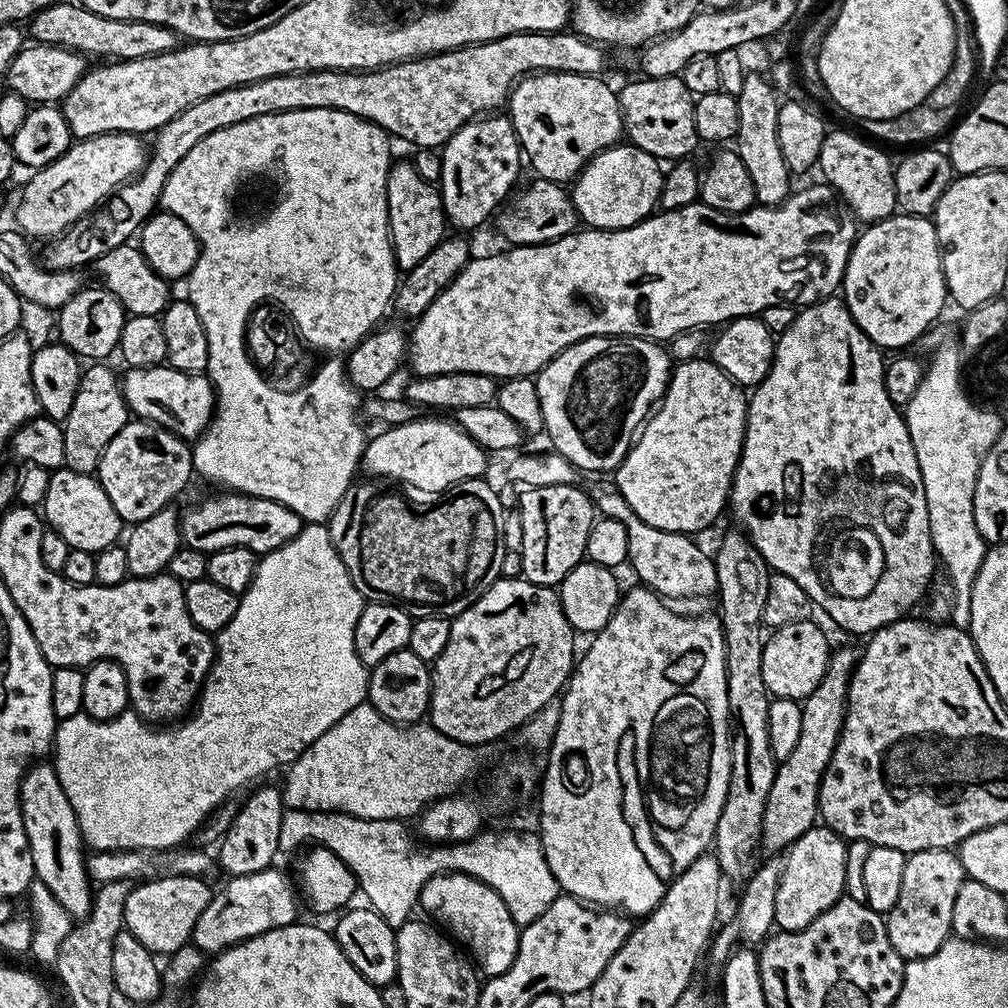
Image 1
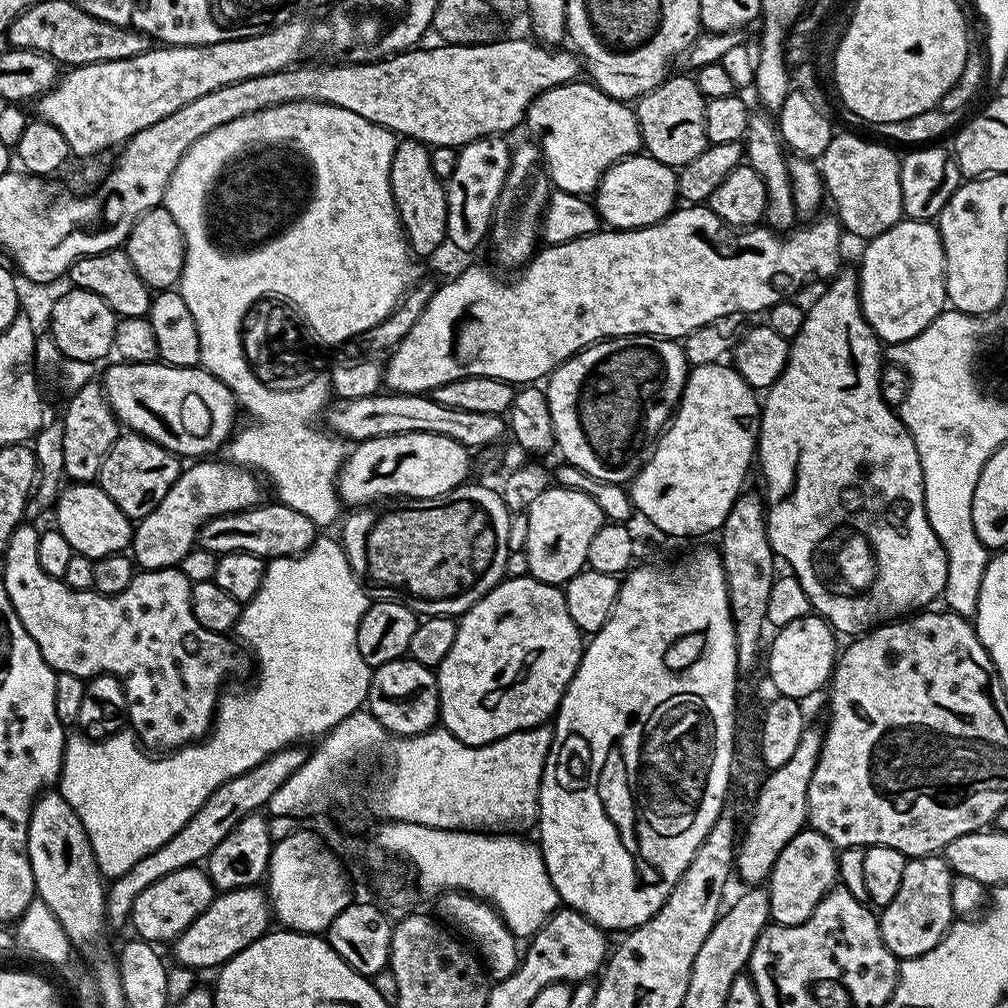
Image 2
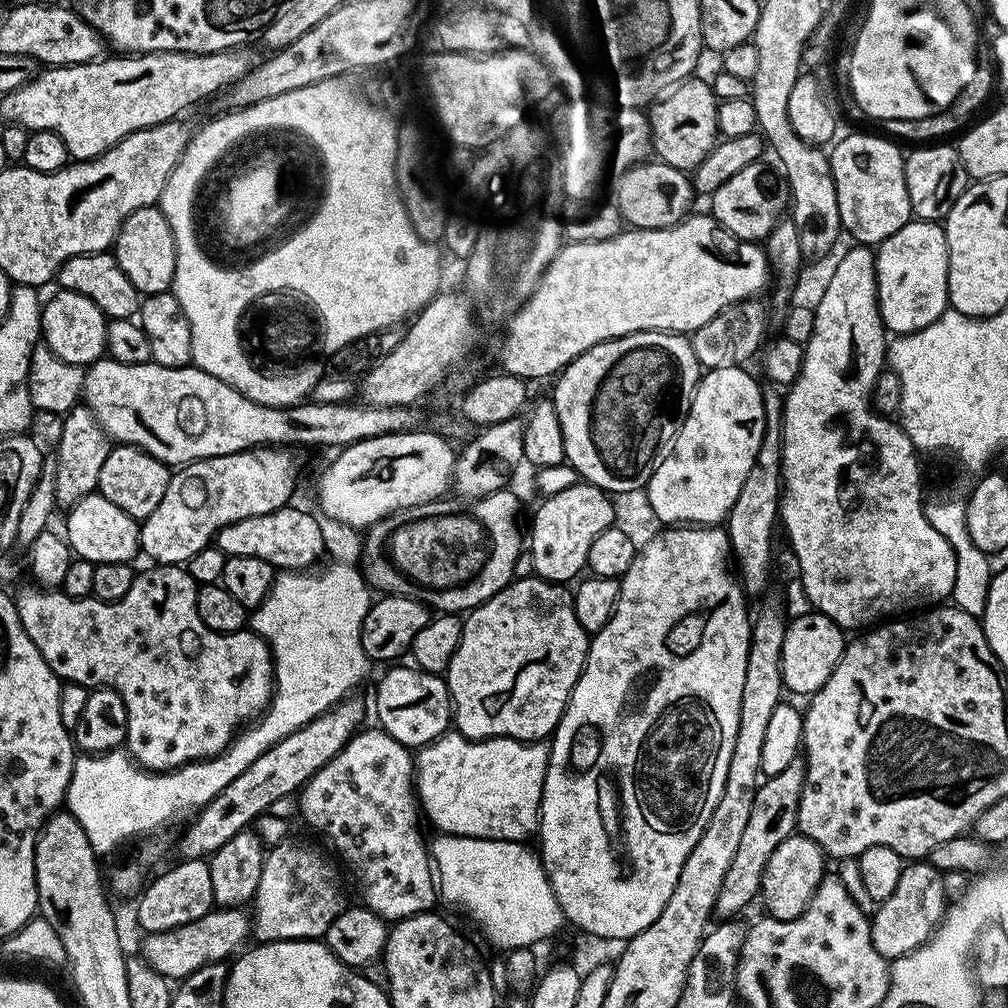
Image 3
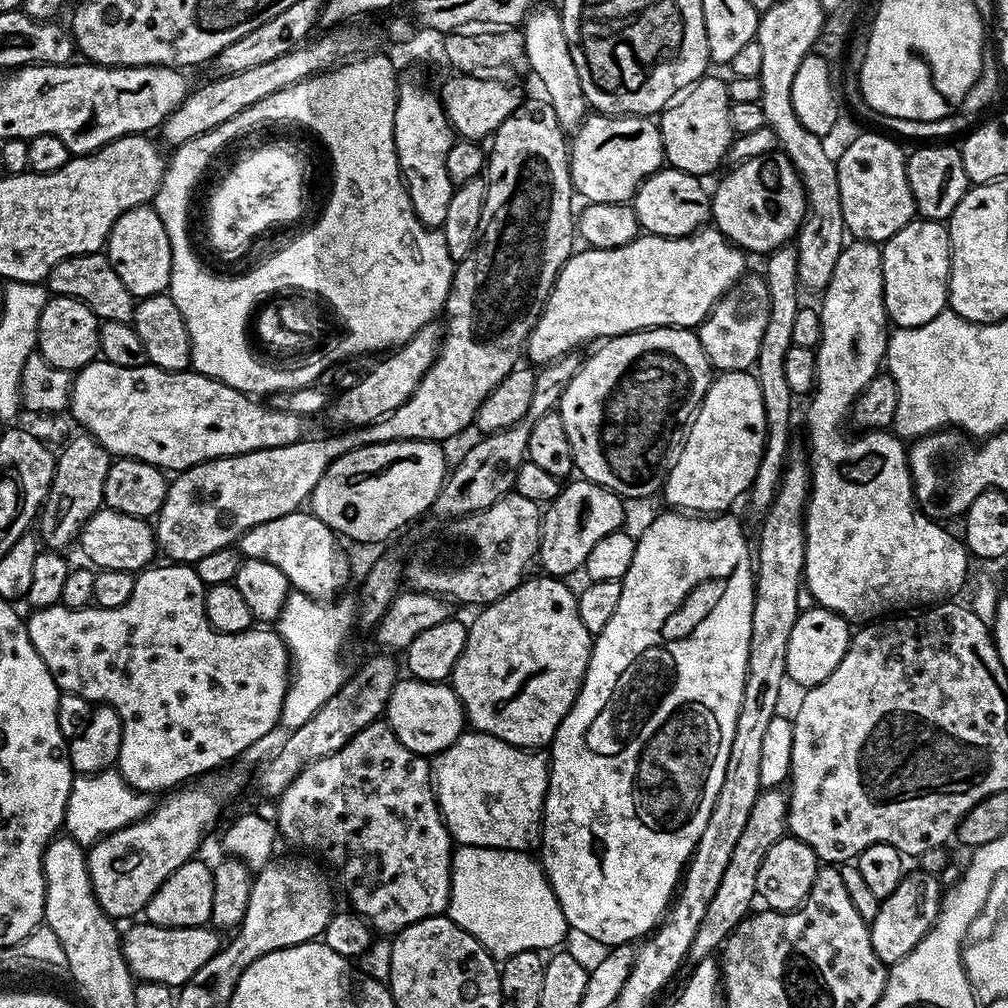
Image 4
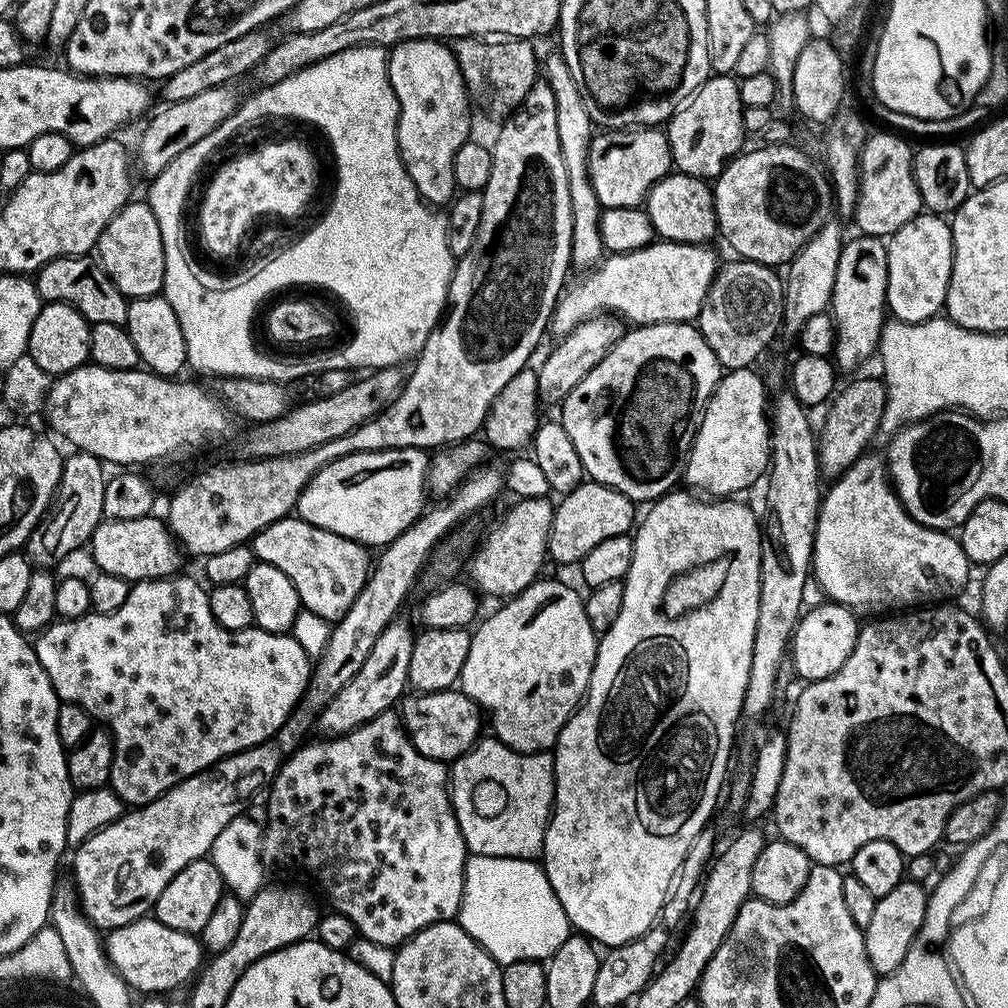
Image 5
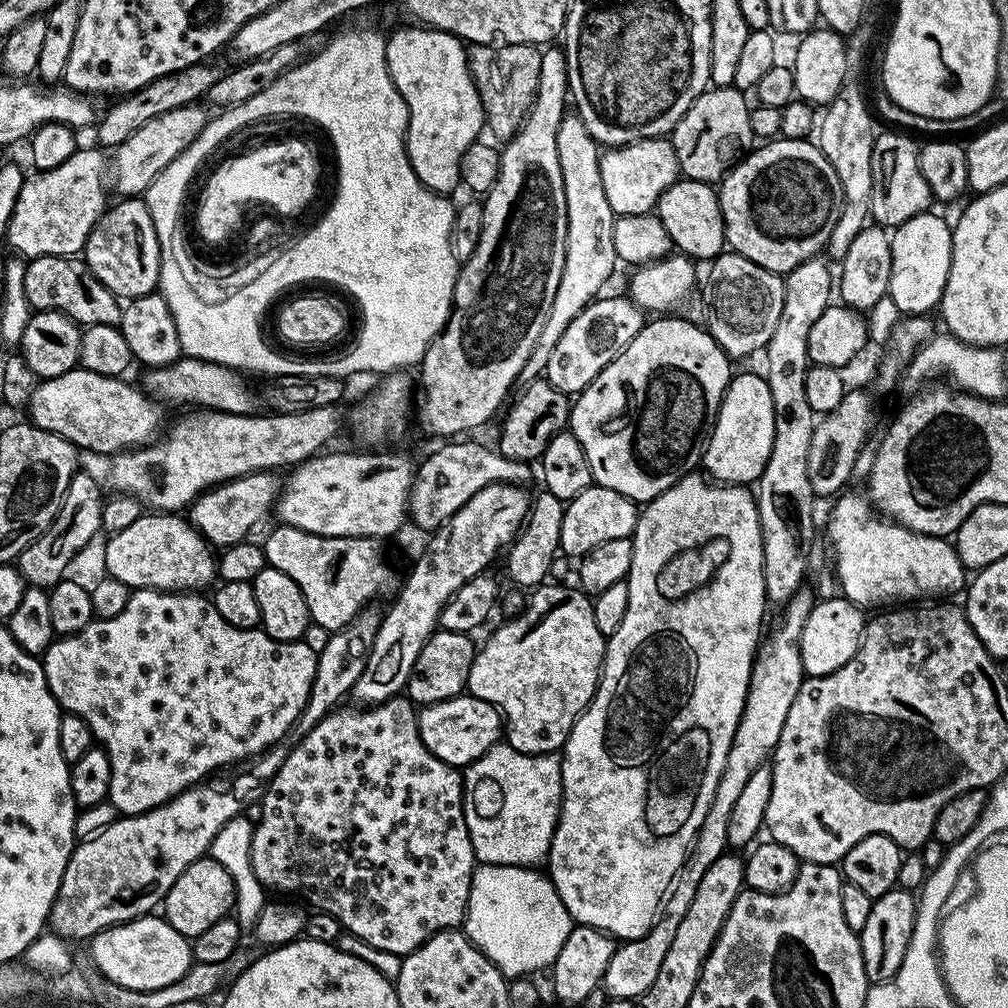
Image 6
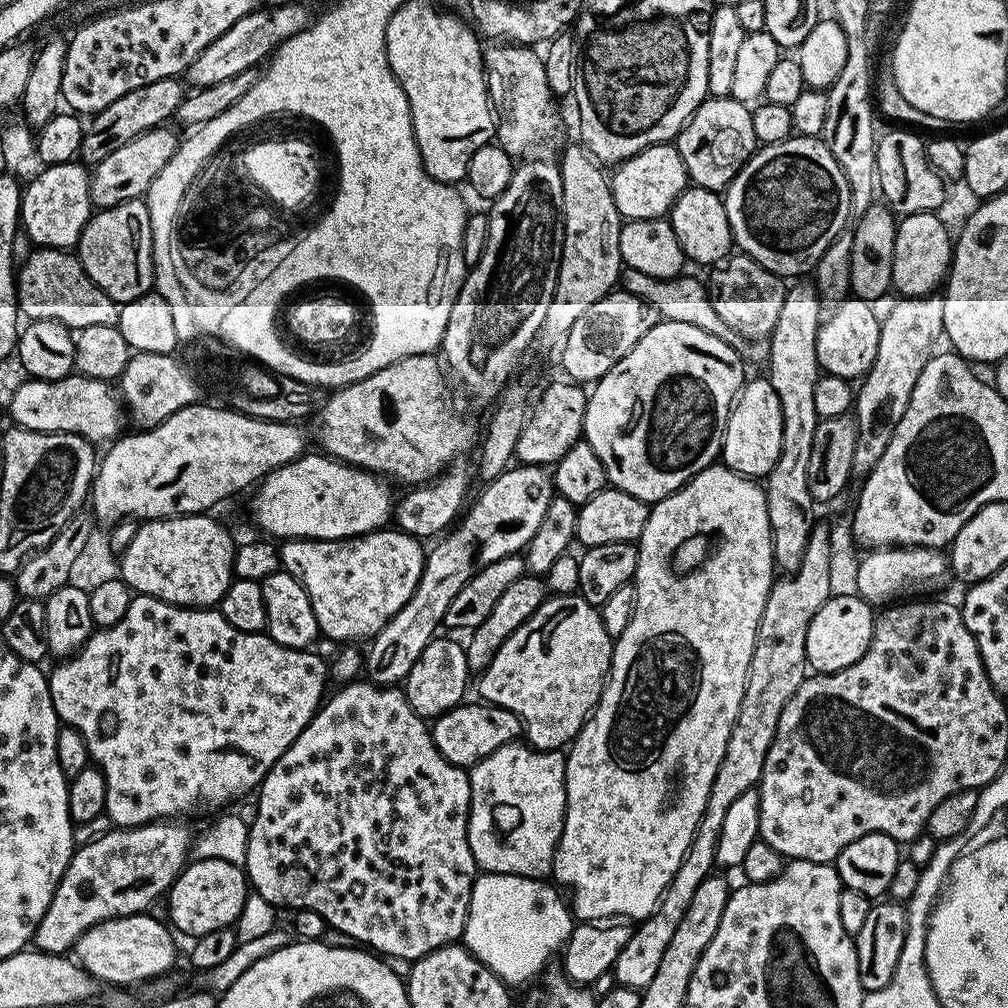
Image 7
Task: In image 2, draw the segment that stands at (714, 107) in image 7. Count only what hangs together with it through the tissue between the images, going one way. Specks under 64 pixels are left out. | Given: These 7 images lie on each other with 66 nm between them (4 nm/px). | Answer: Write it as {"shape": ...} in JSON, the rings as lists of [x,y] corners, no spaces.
{"shape":[[[669,75],[657,88],[635,101],[634,111],[643,151],[666,166],[679,170],[698,158],[709,145],[706,138],[706,98],[691,75]]]}

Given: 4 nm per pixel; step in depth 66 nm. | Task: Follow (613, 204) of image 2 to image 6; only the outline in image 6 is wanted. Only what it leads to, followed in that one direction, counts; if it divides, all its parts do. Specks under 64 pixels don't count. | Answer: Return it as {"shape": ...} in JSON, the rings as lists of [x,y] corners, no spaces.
{"shape":[[[677,178],[673,184],[661,194],[656,201],[655,215],[659,217],[662,226],[666,228],[666,234],[672,239],[673,245],[683,255],[695,258],[697,261],[712,260],[715,256],[725,251],[724,219],[720,213],[720,198],[717,189],[712,184],[703,184],[701,180]]]}

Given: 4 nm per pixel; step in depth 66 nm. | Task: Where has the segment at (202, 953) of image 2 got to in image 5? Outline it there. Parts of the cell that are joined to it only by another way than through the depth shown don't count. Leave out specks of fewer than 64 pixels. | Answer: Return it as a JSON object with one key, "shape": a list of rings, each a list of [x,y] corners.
{"shape":[[[155,918],[135,920],[121,928],[111,929],[106,936],[106,947],[116,973],[126,981],[129,989],[135,990],[137,993],[139,993],[138,991],[144,992],[140,994],[168,994],[164,992],[178,987],[179,984],[186,983],[185,985],[187,985],[202,967],[202,959],[200,960],[202,949],[199,939],[193,933],[179,932]]]}

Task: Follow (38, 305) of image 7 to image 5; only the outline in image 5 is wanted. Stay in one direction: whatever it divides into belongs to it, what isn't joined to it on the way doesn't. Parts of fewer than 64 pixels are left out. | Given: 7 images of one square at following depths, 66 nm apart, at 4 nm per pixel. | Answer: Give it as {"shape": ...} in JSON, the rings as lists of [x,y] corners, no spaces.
{"shape":[[[87,255],[59,256],[46,262],[40,267],[40,271],[35,273],[34,283],[44,302],[69,304],[88,319],[89,325],[98,322],[114,322],[124,325],[126,322],[129,297],[120,293],[99,263]]]}

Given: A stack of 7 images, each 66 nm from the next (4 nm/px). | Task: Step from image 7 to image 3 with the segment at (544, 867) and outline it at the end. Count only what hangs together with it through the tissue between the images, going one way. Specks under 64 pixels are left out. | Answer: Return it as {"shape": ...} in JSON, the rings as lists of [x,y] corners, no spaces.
{"shape":[[[449,730],[444,735],[439,736],[433,744],[425,744],[423,748],[415,753],[416,779],[414,787],[418,797],[419,807],[423,815],[432,822],[437,829],[437,833],[446,836],[465,836],[466,838],[482,838],[483,840],[519,840],[527,841],[528,835],[535,833],[540,826],[540,803],[542,802],[542,790],[544,789],[544,779],[548,769],[549,745],[542,740],[525,742],[515,740],[509,736],[491,736],[488,740],[467,740],[461,732]]]}

